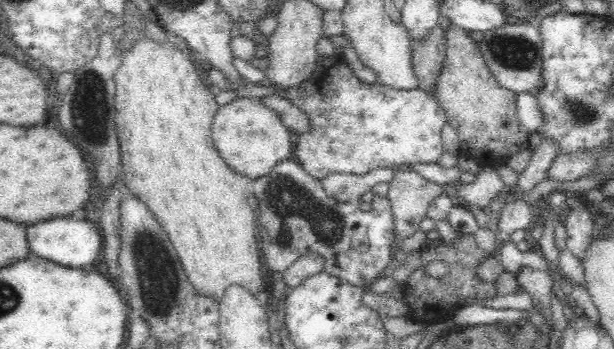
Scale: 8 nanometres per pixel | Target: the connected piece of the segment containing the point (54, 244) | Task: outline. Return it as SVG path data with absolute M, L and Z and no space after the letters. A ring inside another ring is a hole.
M71 215L56 216L54 219L40 221L27 227L30 254L67 267L82 267L86 263L96 261L96 257L102 249L102 240L103 235L94 215L85 219L74 219Z

